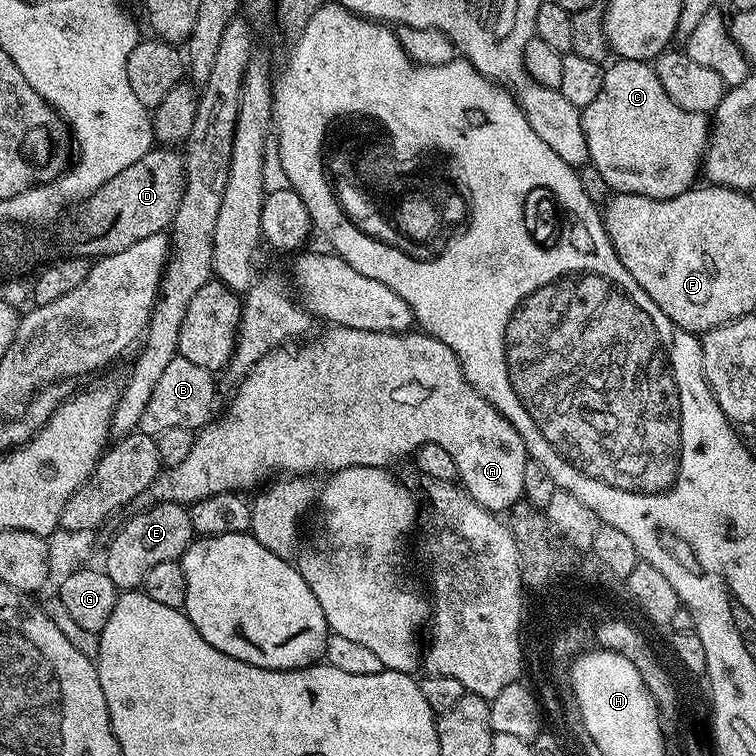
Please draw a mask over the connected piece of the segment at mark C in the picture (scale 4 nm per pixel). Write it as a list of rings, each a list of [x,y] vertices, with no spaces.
[[[621,59],[615,63],[604,68],[598,98],[580,114],[588,163],[606,178],[613,193],[629,192],[669,200],[688,191],[702,172],[709,117],[702,112],[687,112],[674,103],[662,90],[651,63]]]

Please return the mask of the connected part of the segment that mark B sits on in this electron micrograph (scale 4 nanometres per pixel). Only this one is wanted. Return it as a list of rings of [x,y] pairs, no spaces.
[[[176,355],[162,370],[162,378],[158,378],[158,384],[154,386],[149,401],[146,402],[146,410],[142,410],[139,431],[148,436],[155,436],[157,432],[167,428],[199,430],[205,427],[213,419],[212,407],[216,404],[216,386],[212,380],[213,373]]]

